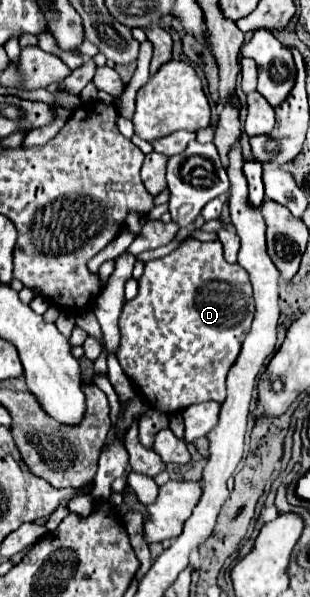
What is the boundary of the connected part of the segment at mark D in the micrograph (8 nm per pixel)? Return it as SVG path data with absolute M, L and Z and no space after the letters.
M187 237L167 257L145 263L145 271L139 279L139 293L135 299L125 301L119 317L121 343L117 359L125 375L137 385L137 391L141 391L147 403L157 411L179 413L193 403L221 403L225 399L225 377L239 355L243 337L249 333L253 315L255 299L247 271L223 259L221 241L205 243Z

